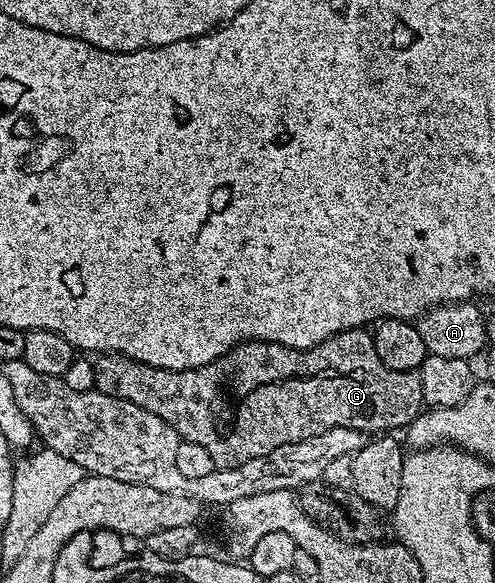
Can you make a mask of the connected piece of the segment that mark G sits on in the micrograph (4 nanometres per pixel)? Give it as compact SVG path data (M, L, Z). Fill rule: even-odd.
M363 329L342 331L336 335L331 335L325 341L321 341L304 351L298 351L280 343L262 343L259 339L252 339L246 343L239 343L235 347L230 347L224 355L209 361L203 367L194 367L184 371L170 371L153 365L145 365L136 359L130 359L124 355L114 353L96 354L93 362L95 365L94 390L105 393L109 397L117 397L121 401L129 401L133 405L161 417L161 421L168 423L175 430L175 434L180 440L202 447L212 459L216 468L236 467L250 459L265 459L268 455L272 455L274 451L278 451L280 447L290 443L302 445L306 439L315 439L318 435L323 435L326 431L333 430L334 427L348 427L351 431L371 431L367 433L395 433L398 432L398 427L403 429L410 425L425 407L423 394L421 393L421 377L418 371L398 371L381 365L377 353L373 350L371 336Z

